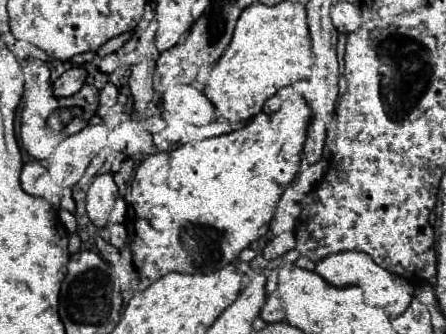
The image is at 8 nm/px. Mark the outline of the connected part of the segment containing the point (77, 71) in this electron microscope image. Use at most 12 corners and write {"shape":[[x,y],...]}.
{"shape":[[70,67],[52,83],[56,97],[70,97],[84,85],[86,71]]}

